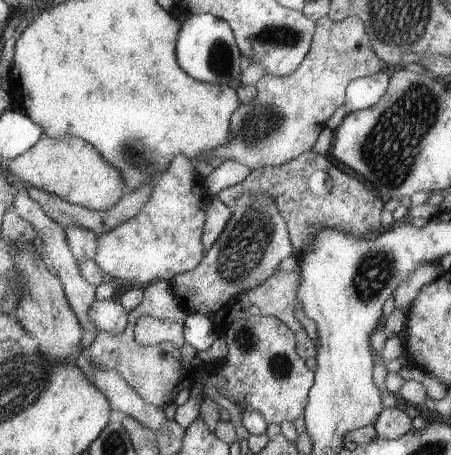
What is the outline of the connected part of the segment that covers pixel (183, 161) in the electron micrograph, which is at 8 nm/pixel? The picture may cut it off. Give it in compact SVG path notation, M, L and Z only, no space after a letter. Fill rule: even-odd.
M175 156L169 168L153 182L149 202L139 210L139 214L115 230L97 236L97 254L93 260L103 270L105 278L117 278L131 282L137 288L147 288L155 282L169 282L171 278L199 266L205 256L205 248L201 244L205 192L197 184L195 172L193 160L187 156Z

